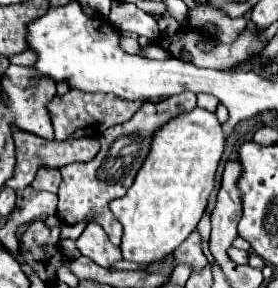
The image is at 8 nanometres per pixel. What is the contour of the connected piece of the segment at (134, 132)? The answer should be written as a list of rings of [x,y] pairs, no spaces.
[[[184,91],[180,95],[164,97],[158,103],[146,101],[134,113],[134,117],[130,121],[108,127],[100,137],[100,153],[92,161],[72,163],[72,165],[64,165],[64,169],[60,169],[62,183],[58,189],[58,199],[60,199],[58,201],[58,219],[62,223],[68,223],[68,225],[74,225],[74,223],[80,223],[86,219],[96,221],[104,227],[110,241],[114,245],[120,245],[122,225],[108,211],[108,201],[122,197],[124,191],[132,185],[136,173],[140,171],[140,165],[148,157],[148,149],[152,145],[152,137],[154,137],[156,129],[160,129],[162,125],[166,125],[168,121],[172,121],[180,113],[192,111],[194,107],[196,107],[196,95]]]

